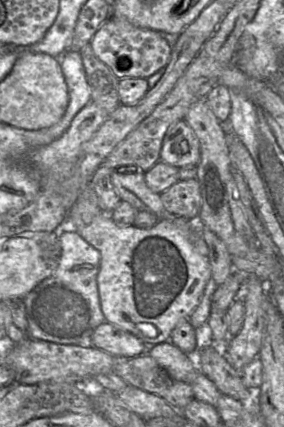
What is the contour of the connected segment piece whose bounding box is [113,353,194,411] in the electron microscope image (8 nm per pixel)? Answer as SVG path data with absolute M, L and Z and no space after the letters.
M147 353L133 358L117 358L113 372L128 385L160 396L178 411L194 398L190 383L171 378Z

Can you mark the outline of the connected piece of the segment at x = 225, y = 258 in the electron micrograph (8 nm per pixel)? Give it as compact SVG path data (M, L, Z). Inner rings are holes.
M201 228L201 236L208 247L208 258L211 266L211 284L221 285L234 271L230 255L223 241L211 230Z

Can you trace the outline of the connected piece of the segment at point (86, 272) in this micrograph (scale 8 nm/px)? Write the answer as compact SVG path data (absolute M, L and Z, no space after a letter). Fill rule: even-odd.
M74 229L60 231L59 239L61 256L57 268L50 277L41 281L22 298L28 320L28 338L56 344L89 347L92 346L91 339L95 328L105 322L105 317L100 307L97 287L97 275L101 260L100 252L74 231Z

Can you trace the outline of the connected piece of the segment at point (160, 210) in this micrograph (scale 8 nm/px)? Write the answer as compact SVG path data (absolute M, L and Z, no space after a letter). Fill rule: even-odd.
M135 166L120 167L112 173L111 181L121 200L138 211L149 211L159 219L170 217L165 212L160 194L146 185L144 174Z

